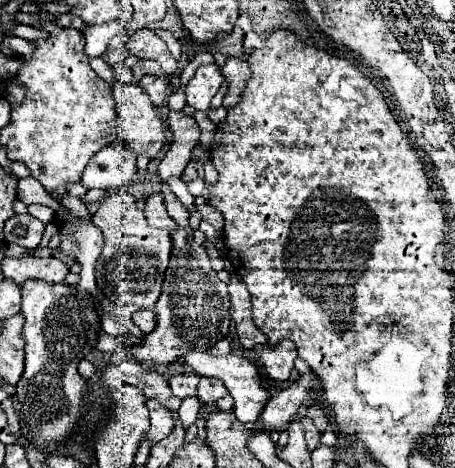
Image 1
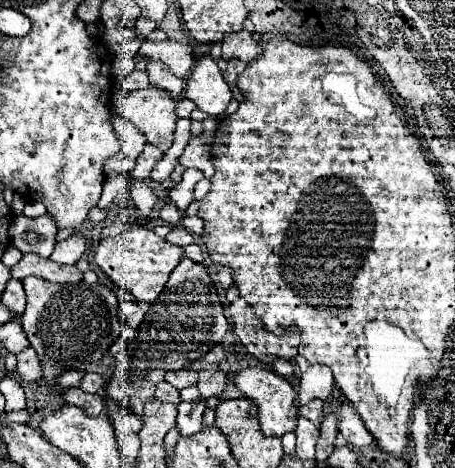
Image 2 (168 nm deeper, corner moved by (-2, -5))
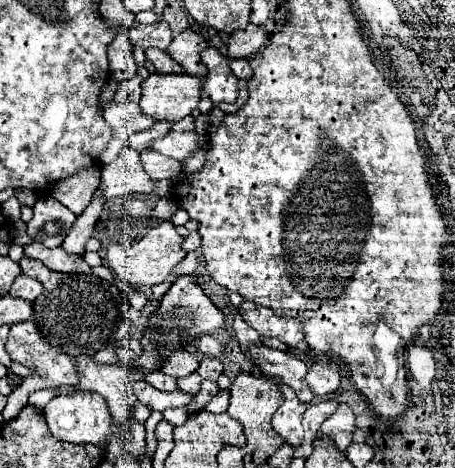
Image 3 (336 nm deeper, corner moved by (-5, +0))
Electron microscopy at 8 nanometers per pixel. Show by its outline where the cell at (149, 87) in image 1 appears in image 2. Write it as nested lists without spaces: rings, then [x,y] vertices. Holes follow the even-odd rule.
[[[149,60],[149,62],[147,62],[147,76],[149,76],[149,80],[151,80],[151,86],[169,90],[175,98],[183,92],[185,80],[177,78],[175,74],[171,74],[169,66],[165,66],[163,62],[153,62],[153,60]]]

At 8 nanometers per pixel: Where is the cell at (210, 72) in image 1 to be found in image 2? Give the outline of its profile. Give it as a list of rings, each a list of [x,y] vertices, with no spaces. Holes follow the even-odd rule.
[[[203,56],[199,64],[193,68],[187,80],[185,98],[193,100],[199,110],[211,116],[219,116],[227,110],[233,96],[227,82],[221,76],[217,62],[211,56]]]

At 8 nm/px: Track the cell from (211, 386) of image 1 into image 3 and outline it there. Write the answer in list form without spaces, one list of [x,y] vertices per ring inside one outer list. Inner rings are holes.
[[[204,357],[204,359],[200,361],[198,375],[200,375],[202,379],[218,381],[218,377],[222,375],[222,361],[220,361],[220,359],[214,359],[214,357]]]

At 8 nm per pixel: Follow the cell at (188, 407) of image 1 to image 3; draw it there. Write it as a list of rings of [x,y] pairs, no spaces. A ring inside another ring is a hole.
[[[192,373],[190,377],[184,377],[184,379],[178,379],[178,389],[190,393],[190,395],[196,395],[198,389],[200,389],[200,383],[202,383],[202,377],[198,373]]]

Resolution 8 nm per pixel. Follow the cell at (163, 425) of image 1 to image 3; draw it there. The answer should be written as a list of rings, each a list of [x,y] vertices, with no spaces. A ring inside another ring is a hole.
[[[138,381],[134,383],[134,391],[138,395],[138,401],[144,403],[150,411],[164,411],[168,407],[184,407],[186,403],[190,403],[192,395],[190,393],[182,393],[182,391],[172,391],[172,393],[166,393],[166,391],[158,391],[156,387],[144,383],[144,381]]]

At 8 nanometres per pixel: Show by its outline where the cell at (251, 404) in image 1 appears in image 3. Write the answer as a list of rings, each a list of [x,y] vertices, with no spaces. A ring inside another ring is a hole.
[[[280,385],[280,391],[284,395],[284,403],[278,407],[278,411],[272,417],[272,427],[276,433],[280,433],[286,443],[290,445],[300,445],[304,439],[304,429],[302,429],[302,415],[306,411],[306,405],[300,403],[296,397],[296,391],[288,385]]]

